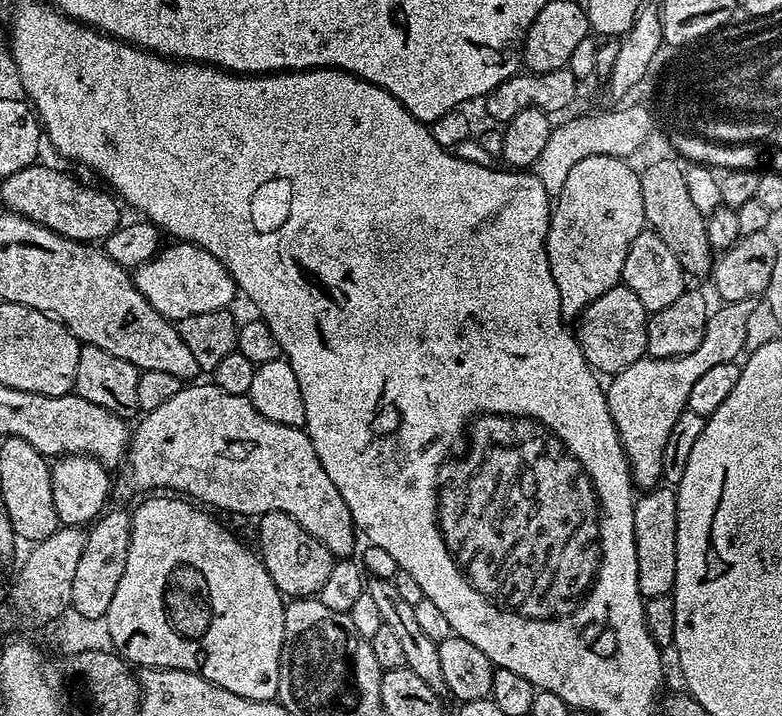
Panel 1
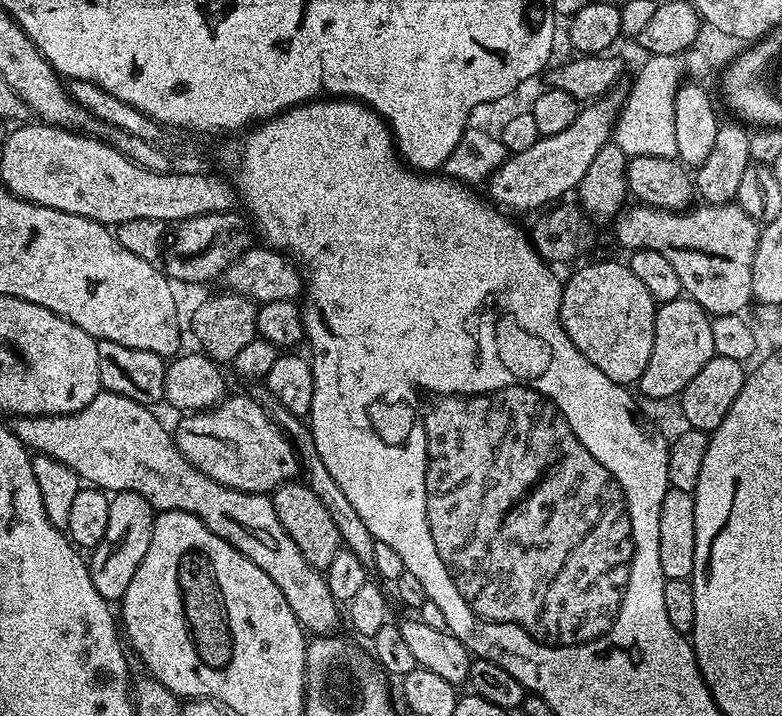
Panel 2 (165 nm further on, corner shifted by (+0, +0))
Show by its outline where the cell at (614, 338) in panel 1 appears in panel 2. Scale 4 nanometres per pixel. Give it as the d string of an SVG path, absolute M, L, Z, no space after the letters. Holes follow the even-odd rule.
M600 260L597 264L588 264L580 268L569 280L562 284L564 293L560 299L560 324L564 327L564 333L578 346L578 350L606 378L610 378L615 384L625 386L635 385L642 378L642 370L646 370L646 362L650 362L650 350L654 350L654 318L658 302L646 290L646 286L630 270L627 263L616 260Z

